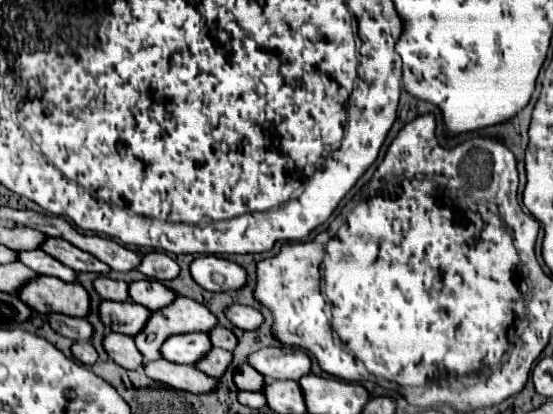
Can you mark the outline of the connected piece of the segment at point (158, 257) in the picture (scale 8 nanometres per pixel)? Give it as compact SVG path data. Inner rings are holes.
M152 252L142 256L142 264L138 266L138 270L148 278L156 278L160 282L174 280L180 274L180 266L164 252Z

